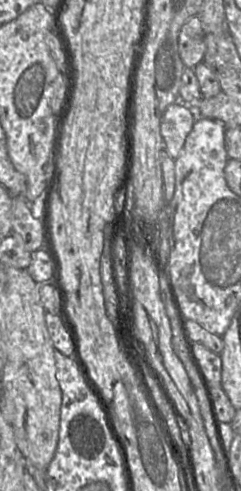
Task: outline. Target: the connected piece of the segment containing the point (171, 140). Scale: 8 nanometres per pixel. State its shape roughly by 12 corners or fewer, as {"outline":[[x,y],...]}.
{"outline":[[175,102],[160,125],[166,153],[176,159],[196,118]]}

